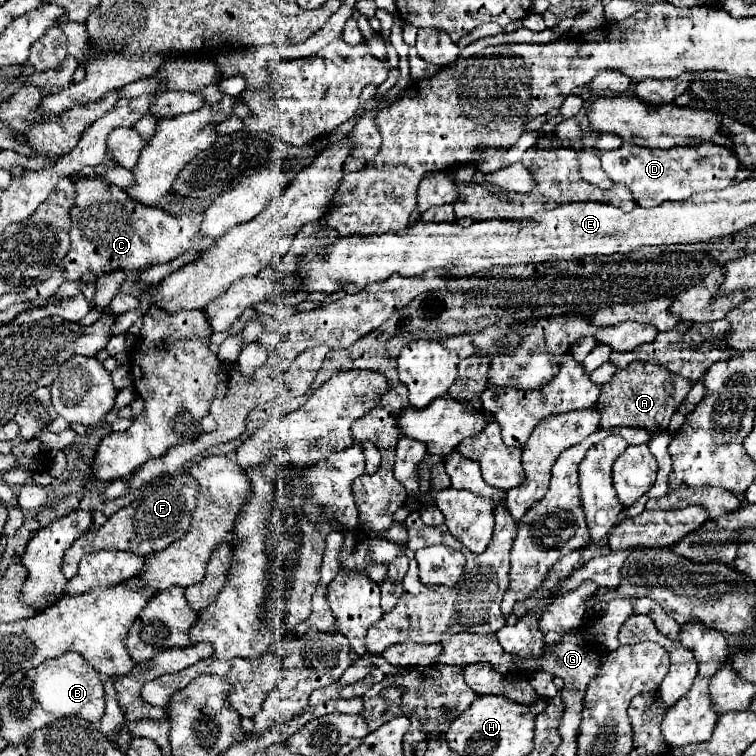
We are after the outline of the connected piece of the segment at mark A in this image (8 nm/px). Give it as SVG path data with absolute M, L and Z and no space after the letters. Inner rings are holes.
M634 361L626 369L618 369L614 377L602 385L602 393L598 399L598 411L602 413L600 427L618 427L618 425L628 425L628 427L642 427L650 429L652 437L659 435L668 429L672 413L678 411L686 395L690 393L694 383L690 379L680 377L664 367L644 363L644 361ZM664 383L672 383L672 393L666 391Z

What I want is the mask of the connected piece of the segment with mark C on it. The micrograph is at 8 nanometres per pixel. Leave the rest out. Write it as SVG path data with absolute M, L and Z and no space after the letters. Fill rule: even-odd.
M84 179L76 183L76 203L72 207L72 227L70 227L70 251L58 263L52 273L52 283L82 279L86 271L108 273L110 269L146 269L158 263L176 259L188 247L208 249L214 239L200 235L202 213L186 213L182 217L172 217L158 207L138 207L130 203L122 189L116 185L97 179Z

